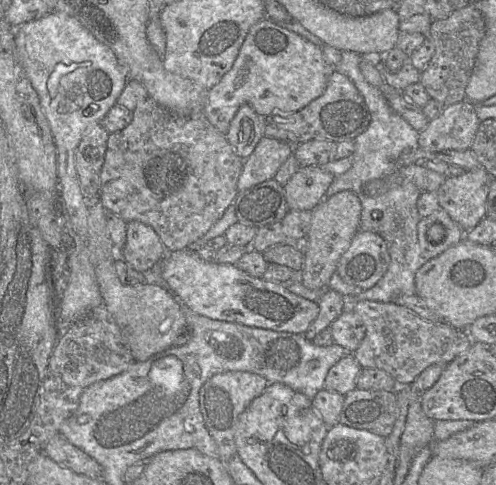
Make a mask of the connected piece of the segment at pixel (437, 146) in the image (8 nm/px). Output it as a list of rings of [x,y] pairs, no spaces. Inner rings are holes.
[[[468,100],[445,105],[443,112],[419,132],[419,146],[431,152],[468,150],[480,122]]]

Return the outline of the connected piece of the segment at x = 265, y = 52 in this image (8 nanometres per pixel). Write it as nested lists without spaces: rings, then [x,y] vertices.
[[[265,18],[249,29],[231,69],[215,86],[207,90],[203,112],[208,121],[226,135],[232,119],[242,105],[251,106],[261,117],[297,112],[324,93],[328,77],[333,71],[335,69],[325,61],[320,46]]]

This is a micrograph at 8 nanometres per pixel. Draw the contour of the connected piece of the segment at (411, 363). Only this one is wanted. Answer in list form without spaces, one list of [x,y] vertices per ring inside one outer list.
[[[359,301],[346,309],[352,309],[362,319],[366,335],[361,345],[352,354],[362,369],[379,369],[388,373],[398,386],[409,386],[427,367],[433,364],[449,364],[456,357],[464,353],[471,345],[472,339],[466,330],[458,330],[449,324],[435,325],[406,307],[395,303],[376,301]]]

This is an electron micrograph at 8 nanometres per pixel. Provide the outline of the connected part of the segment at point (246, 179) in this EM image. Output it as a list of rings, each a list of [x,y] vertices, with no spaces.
[[[264,135],[253,153],[243,161],[242,172],[237,182],[238,192],[273,179],[293,151],[294,147],[291,144]]]

